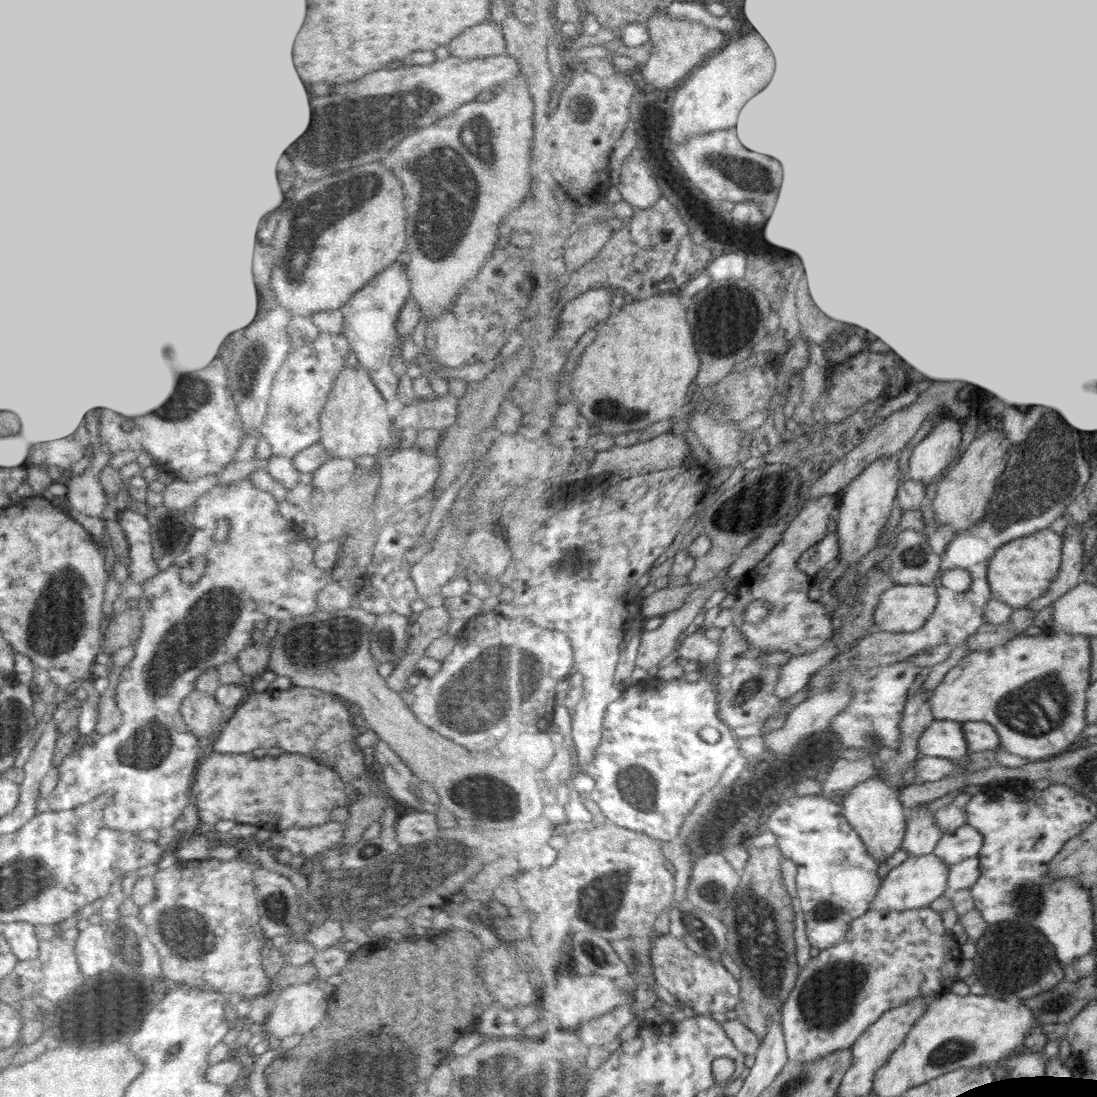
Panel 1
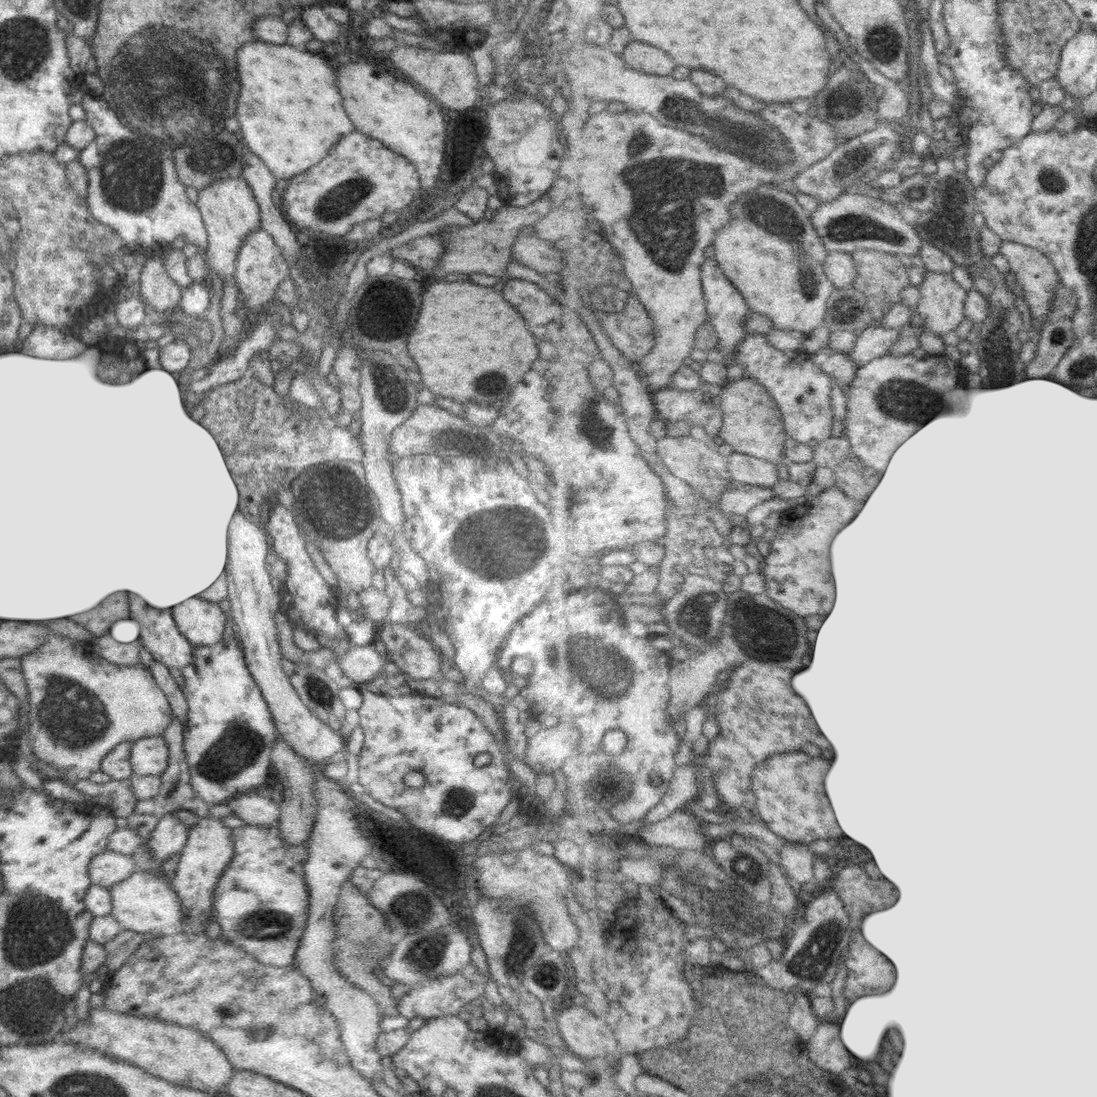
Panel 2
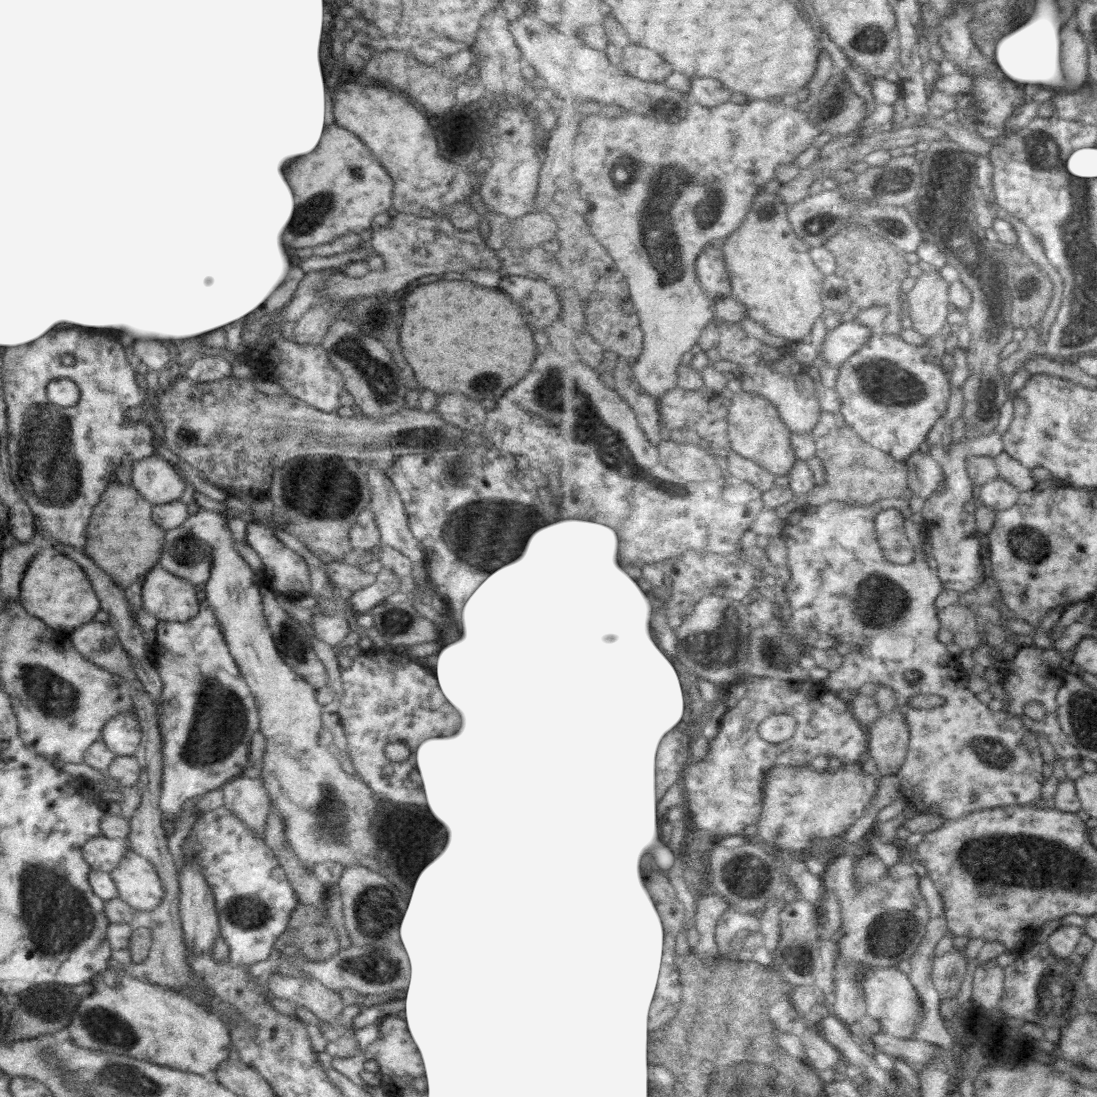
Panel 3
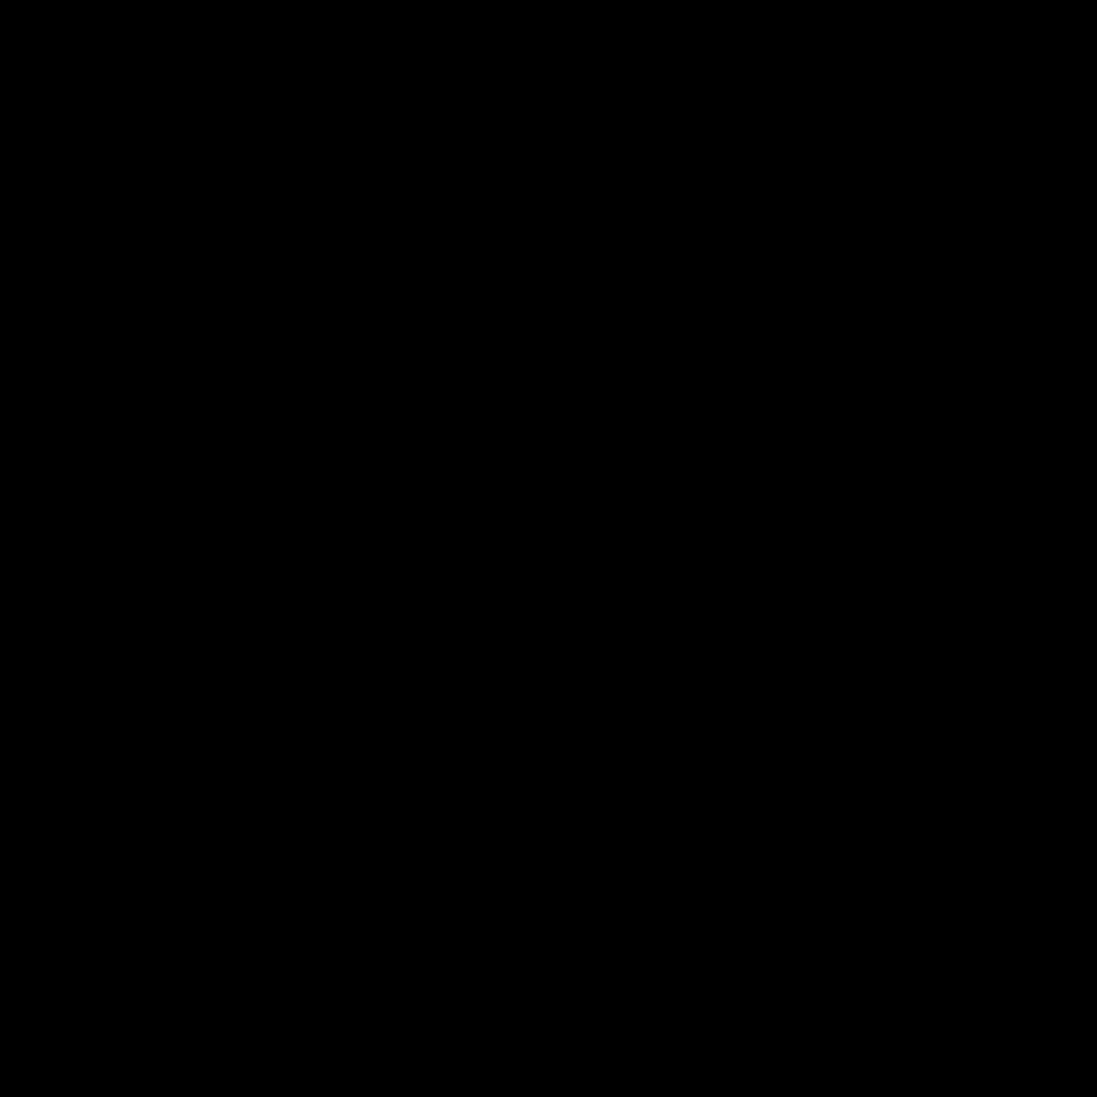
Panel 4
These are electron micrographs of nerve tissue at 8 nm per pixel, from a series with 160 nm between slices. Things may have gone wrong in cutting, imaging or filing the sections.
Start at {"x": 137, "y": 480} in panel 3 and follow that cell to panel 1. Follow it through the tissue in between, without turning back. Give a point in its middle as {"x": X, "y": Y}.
{"x": 936, "y": 452}

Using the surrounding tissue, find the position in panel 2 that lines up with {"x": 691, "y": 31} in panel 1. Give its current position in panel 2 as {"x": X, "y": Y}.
{"x": 427, "y": 43}

